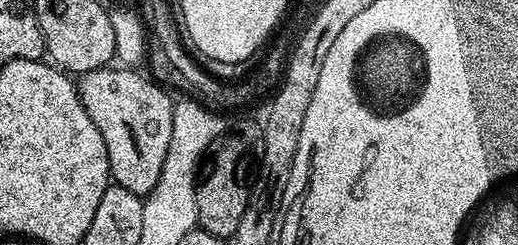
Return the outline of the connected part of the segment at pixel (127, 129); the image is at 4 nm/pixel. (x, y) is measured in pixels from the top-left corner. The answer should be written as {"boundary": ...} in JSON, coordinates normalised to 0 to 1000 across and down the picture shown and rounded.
{"boundary":[[[257,273],[218,278],[176,282],[154,302],[147,335],[149,384],[168,469],[176,469],[176,502],[183,502],[183,518],[191,518],[191,551],[199,551],[212,727],[245,763],[245,780],[286,796],[315,698],[315,649],[330,584],[338,412],[278,294],[264,298],[272,290]]]}

